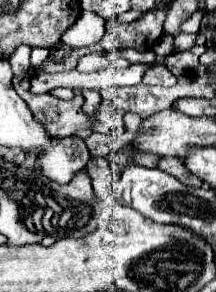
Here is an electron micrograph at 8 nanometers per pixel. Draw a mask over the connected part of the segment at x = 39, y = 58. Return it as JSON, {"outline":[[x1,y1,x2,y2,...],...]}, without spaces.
{"outline":[[31,48,31,74,39,74,43,62,47,60,49,50,47,48]]}

